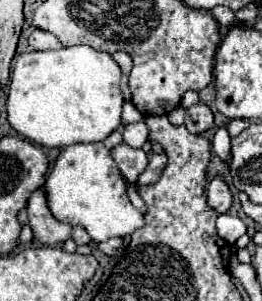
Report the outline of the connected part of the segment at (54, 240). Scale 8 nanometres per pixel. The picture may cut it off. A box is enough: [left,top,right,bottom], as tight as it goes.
[27,189,73,245]

